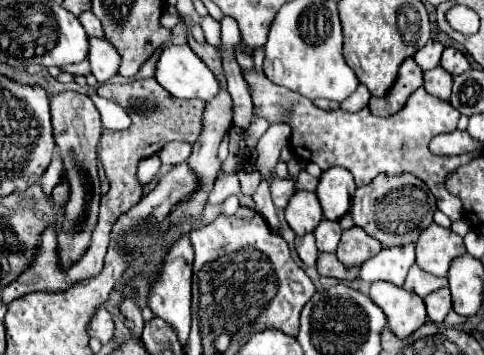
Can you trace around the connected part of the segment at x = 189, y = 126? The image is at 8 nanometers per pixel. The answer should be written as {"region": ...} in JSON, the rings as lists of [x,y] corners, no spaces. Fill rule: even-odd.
{"region":[[[139,79],[133,83],[125,83],[125,85],[105,83],[97,89],[97,95],[119,103],[131,117],[131,127],[127,131],[105,131],[101,135],[99,159],[103,163],[105,175],[111,183],[111,189],[101,197],[99,223],[97,223],[97,229],[93,231],[89,249],[85,251],[85,255],[79,257],[79,261],[75,261],[73,265],[69,265],[69,269],[65,269],[69,287],[89,281],[101,273],[103,259],[105,259],[105,253],[109,247],[111,227],[123,213],[127,213],[143,197],[143,185],[137,179],[139,161],[143,157],[151,157],[151,155],[159,153],[163,149],[163,145],[171,143],[171,141],[185,141],[185,143],[193,145],[201,133],[201,115],[205,109],[205,101],[175,99],[155,79]]]}

